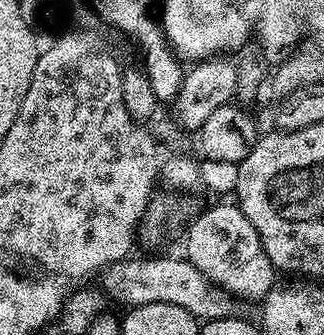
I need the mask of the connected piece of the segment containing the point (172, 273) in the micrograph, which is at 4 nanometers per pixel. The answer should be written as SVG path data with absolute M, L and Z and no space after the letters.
M184 256L133 260L114 261L113 264L105 266L100 274L100 288L110 298L122 297L129 307L143 303L175 303L175 307L183 307L183 311L198 319L228 317L234 312L234 298L223 292L219 286L211 284Z

